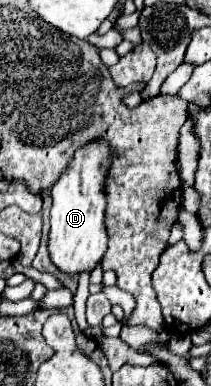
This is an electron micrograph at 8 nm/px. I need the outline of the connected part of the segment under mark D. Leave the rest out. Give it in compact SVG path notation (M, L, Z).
M88 142L76 150L74 160L68 170L52 188L52 210L50 210L50 236L48 252L52 264L68 276L80 276L82 272L92 272L102 260L108 238L104 230L104 178L110 162L110 146L106 142Z

